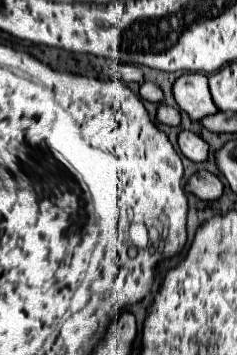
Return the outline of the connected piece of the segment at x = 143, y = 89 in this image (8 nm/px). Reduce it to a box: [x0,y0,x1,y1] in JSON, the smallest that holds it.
[139,82,164,103]

